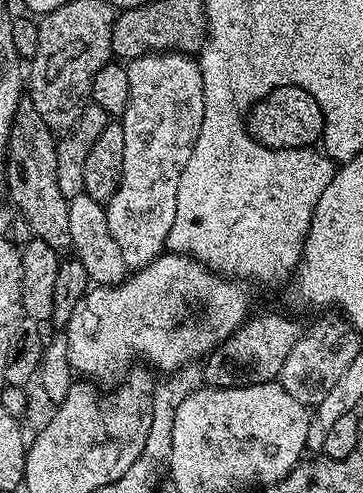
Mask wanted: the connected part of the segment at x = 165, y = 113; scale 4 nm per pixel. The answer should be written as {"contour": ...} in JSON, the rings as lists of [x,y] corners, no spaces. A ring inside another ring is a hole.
{"contour":[[[162,51],[128,60],[127,81],[131,84],[131,93],[127,109],[119,116],[123,125],[123,173],[117,192],[109,198],[109,201],[125,203],[106,203],[104,208],[107,227],[123,252],[126,268],[136,269],[146,267],[166,250],[171,225],[175,225],[179,177],[183,169],[187,169],[187,157],[191,157],[191,149],[195,149],[195,137],[199,137],[199,125],[203,125],[203,77],[200,62],[196,58],[179,55],[175,51]]]}

